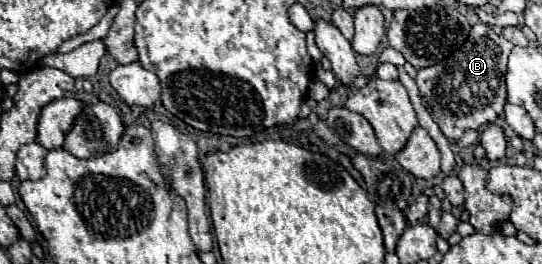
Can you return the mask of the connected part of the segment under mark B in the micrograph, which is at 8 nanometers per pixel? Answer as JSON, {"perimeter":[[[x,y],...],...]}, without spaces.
{"perimeter":[[[476,23],[470,29],[470,37],[462,49],[440,61],[438,65],[418,69],[416,83],[420,89],[422,105],[430,111],[448,139],[460,139],[466,129],[480,129],[482,125],[494,123],[504,113],[506,103],[506,63],[512,51],[512,43],[498,35],[490,25]]]}

